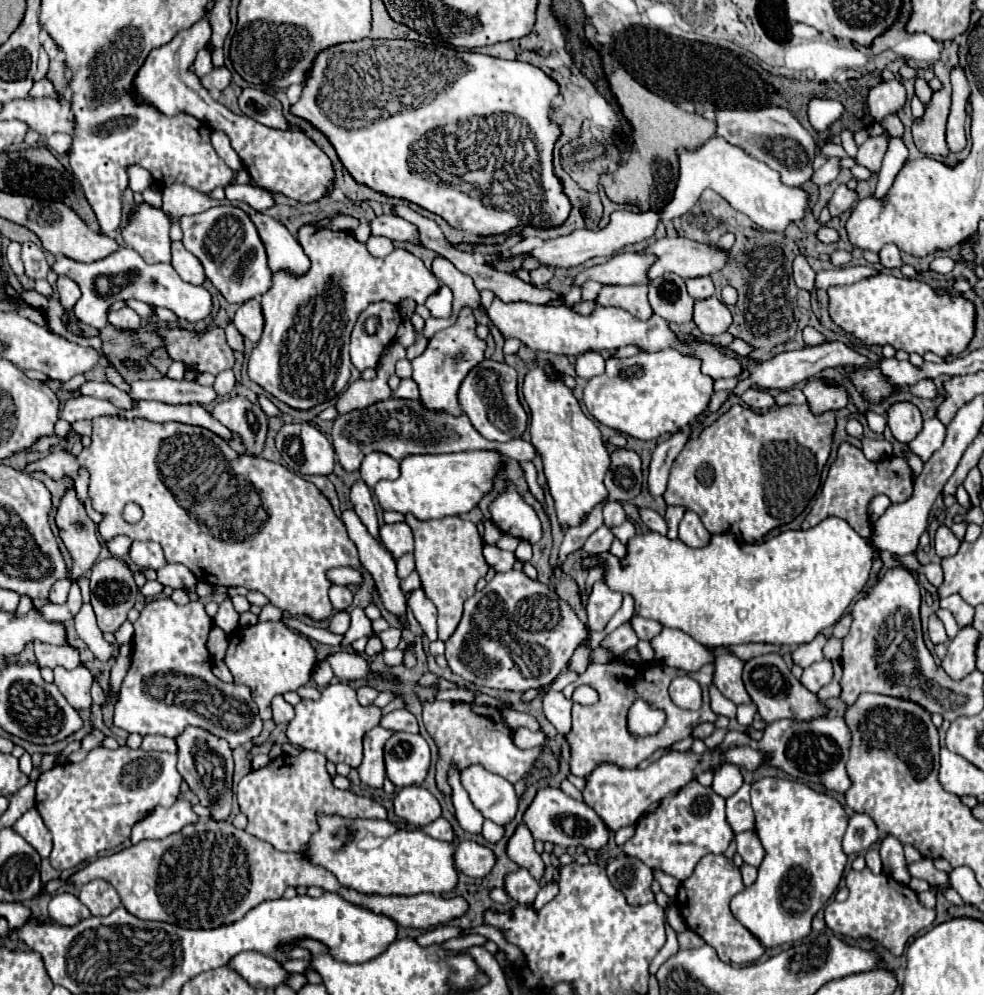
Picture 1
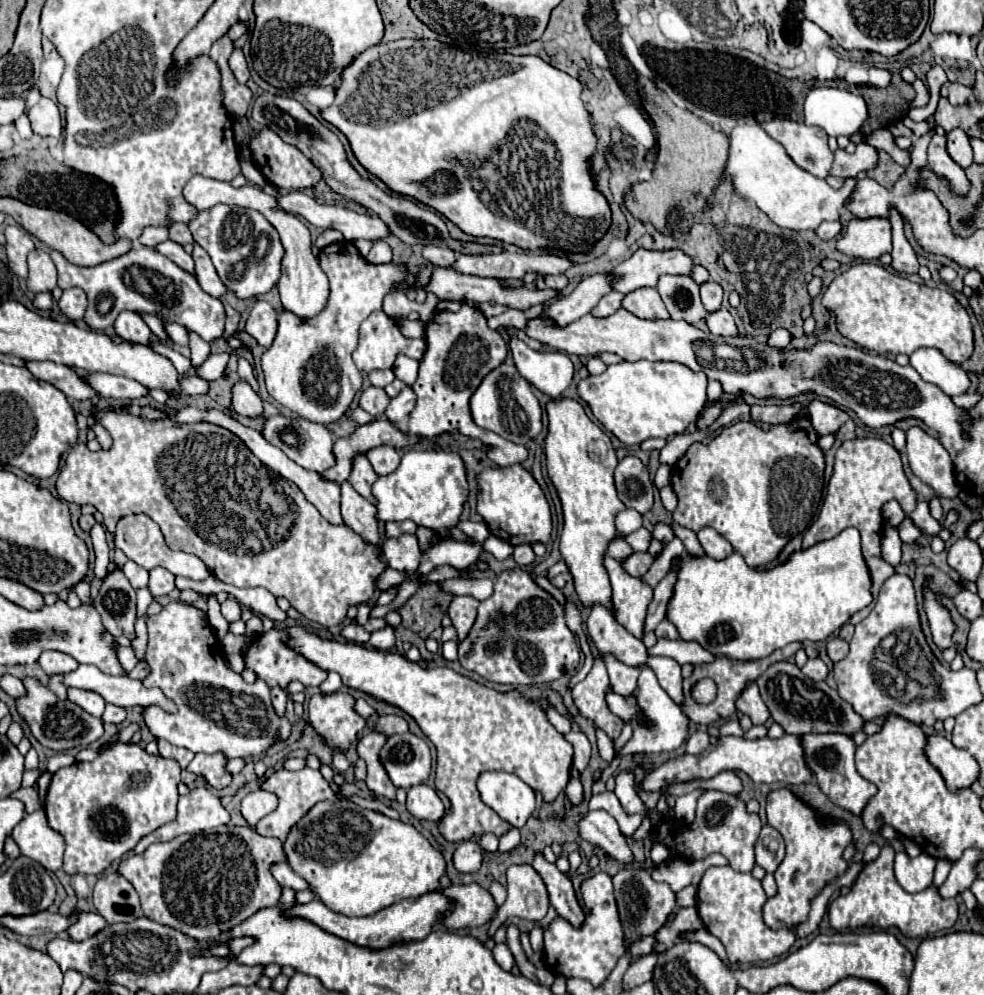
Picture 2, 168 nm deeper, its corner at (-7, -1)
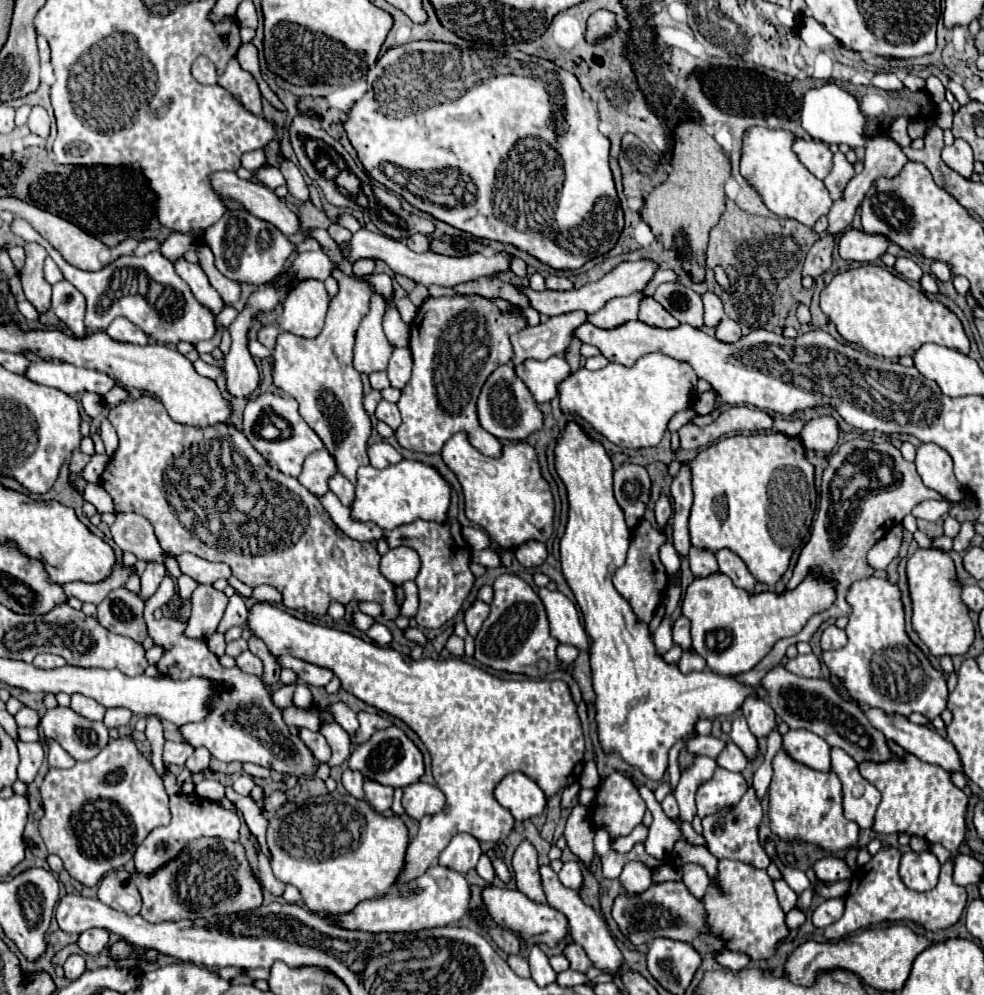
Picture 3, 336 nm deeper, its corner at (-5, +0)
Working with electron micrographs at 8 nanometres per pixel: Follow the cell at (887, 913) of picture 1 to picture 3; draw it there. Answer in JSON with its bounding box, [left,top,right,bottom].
[825,846,967,940]

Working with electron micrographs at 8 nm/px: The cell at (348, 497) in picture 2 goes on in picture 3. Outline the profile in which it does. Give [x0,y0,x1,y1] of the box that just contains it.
[329,474,355,506]

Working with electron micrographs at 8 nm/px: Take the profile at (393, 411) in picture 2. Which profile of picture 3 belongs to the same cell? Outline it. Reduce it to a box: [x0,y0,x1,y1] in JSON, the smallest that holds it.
[375,400,401,430]

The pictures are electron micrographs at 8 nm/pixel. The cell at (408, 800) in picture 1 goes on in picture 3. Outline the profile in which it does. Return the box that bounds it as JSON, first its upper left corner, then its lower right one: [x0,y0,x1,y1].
[403,782,445,820]

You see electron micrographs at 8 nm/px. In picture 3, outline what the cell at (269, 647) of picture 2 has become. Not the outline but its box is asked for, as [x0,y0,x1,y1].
[277,656,333,686]

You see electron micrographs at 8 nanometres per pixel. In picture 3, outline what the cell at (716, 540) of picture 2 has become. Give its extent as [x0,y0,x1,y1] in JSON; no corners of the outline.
[715,548,755,592]

